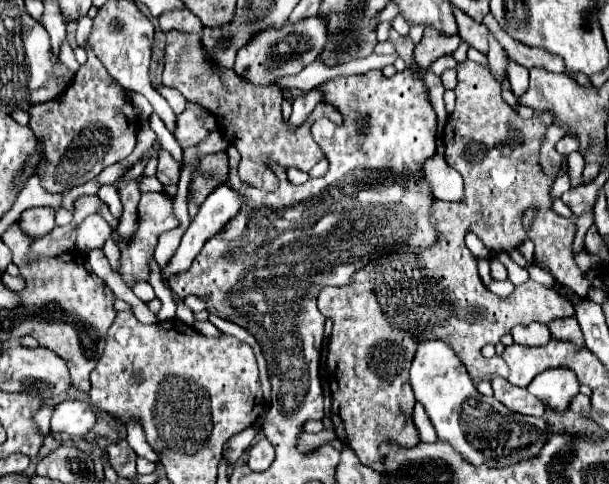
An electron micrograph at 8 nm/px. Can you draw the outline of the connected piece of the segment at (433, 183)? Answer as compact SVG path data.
M440 154L426 160L424 166L426 168L424 168L422 176L430 184L430 188L438 200L446 200L446 202L462 200L462 196L464 196L463 178L454 168L450 168L446 164L446 160Z

